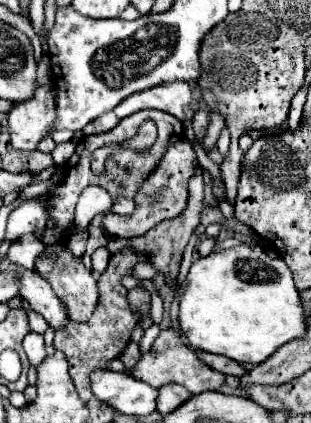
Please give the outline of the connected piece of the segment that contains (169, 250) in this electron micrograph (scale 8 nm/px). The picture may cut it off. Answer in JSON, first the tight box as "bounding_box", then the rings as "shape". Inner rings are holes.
{"bounding_box":[108,169,204,285],"shape":[[[196,169],[196,175],[190,179],[190,199],[188,199],[188,207],[184,209],[184,213],[180,213],[178,217],[170,219],[170,221],[162,221],[160,225],[156,225],[154,229],[150,229],[144,237],[134,237],[134,239],[110,239],[108,249],[112,253],[116,253],[118,249],[132,245],[138,251],[142,249],[144,253],[150,253],[150,261],[154,263],[154,267],[166,277],[166,283],[172,285],[178,277],[180,271],[180,263],[182,263],[182,255],[184,249],[188,245],[188,239],[192,235],[192,231],[196,229],[196,225],[200,223],[200,211],[202,211],[202,197],[204,197],[204,183],[202,183],[202,169]]]}

